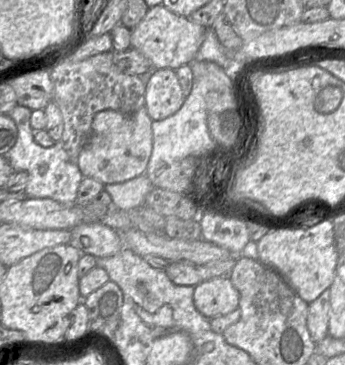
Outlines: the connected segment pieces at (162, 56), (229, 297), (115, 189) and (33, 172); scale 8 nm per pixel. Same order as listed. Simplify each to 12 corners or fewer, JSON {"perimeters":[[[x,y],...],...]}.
{"perimeters":[[[164,5],[131,29],[153,69],[192,63],[206,28]],[[228,276],[194,286],[193,302],[212,319],[236,310],[239,292]],[[145,173],[104,185],[113,208],[141,208],[154,188]],[[32,110],[8,113],[15,144],[4,156],[28,173],[28,198],[75,205],[84,176],[61,143],[43,147],[30,125]]]}

